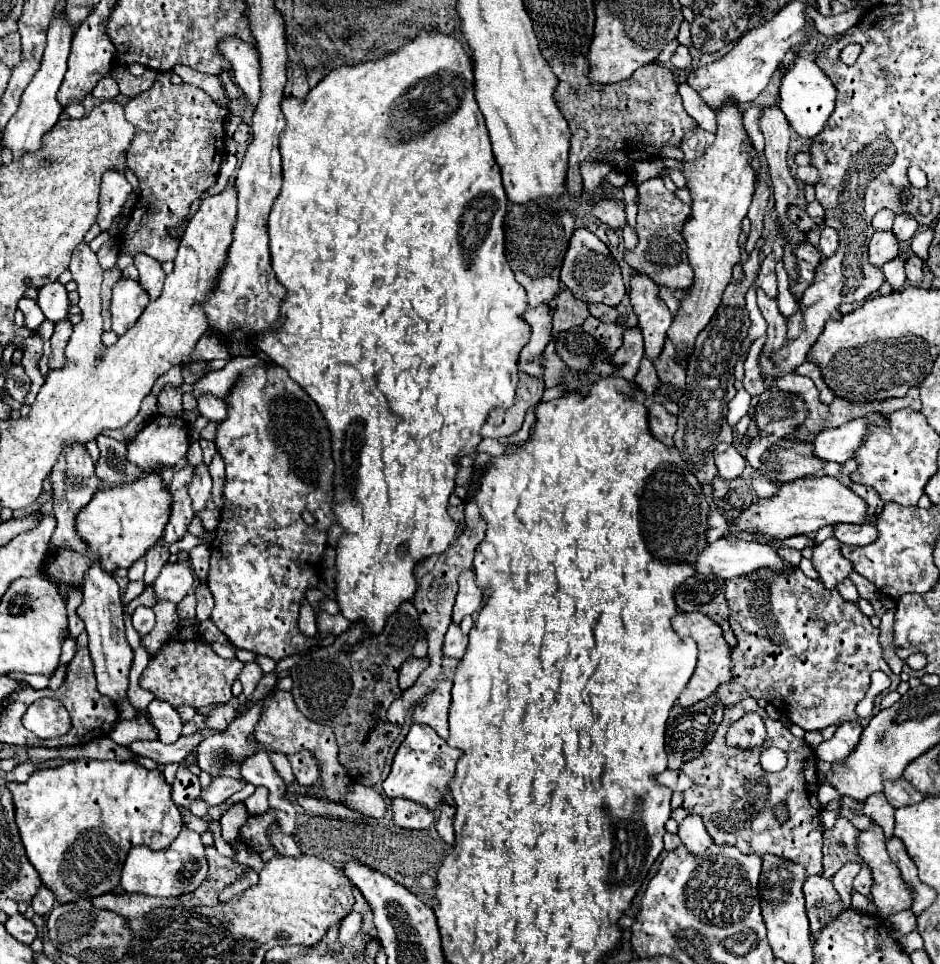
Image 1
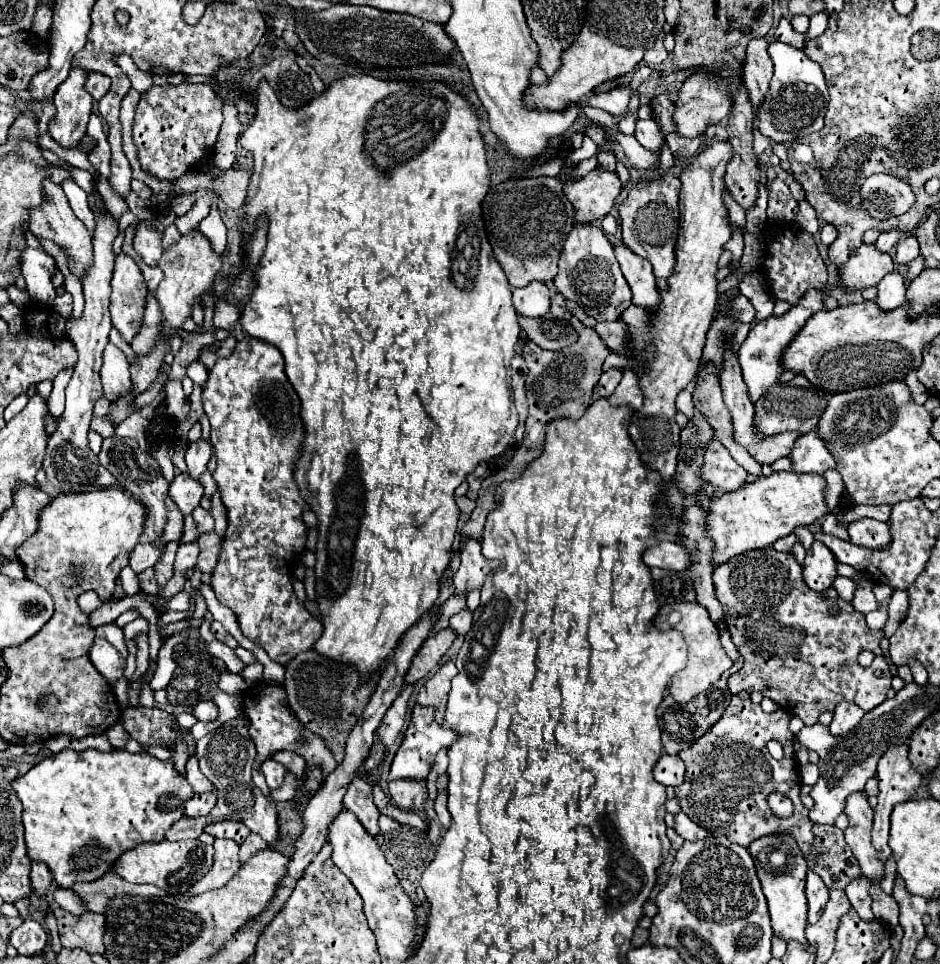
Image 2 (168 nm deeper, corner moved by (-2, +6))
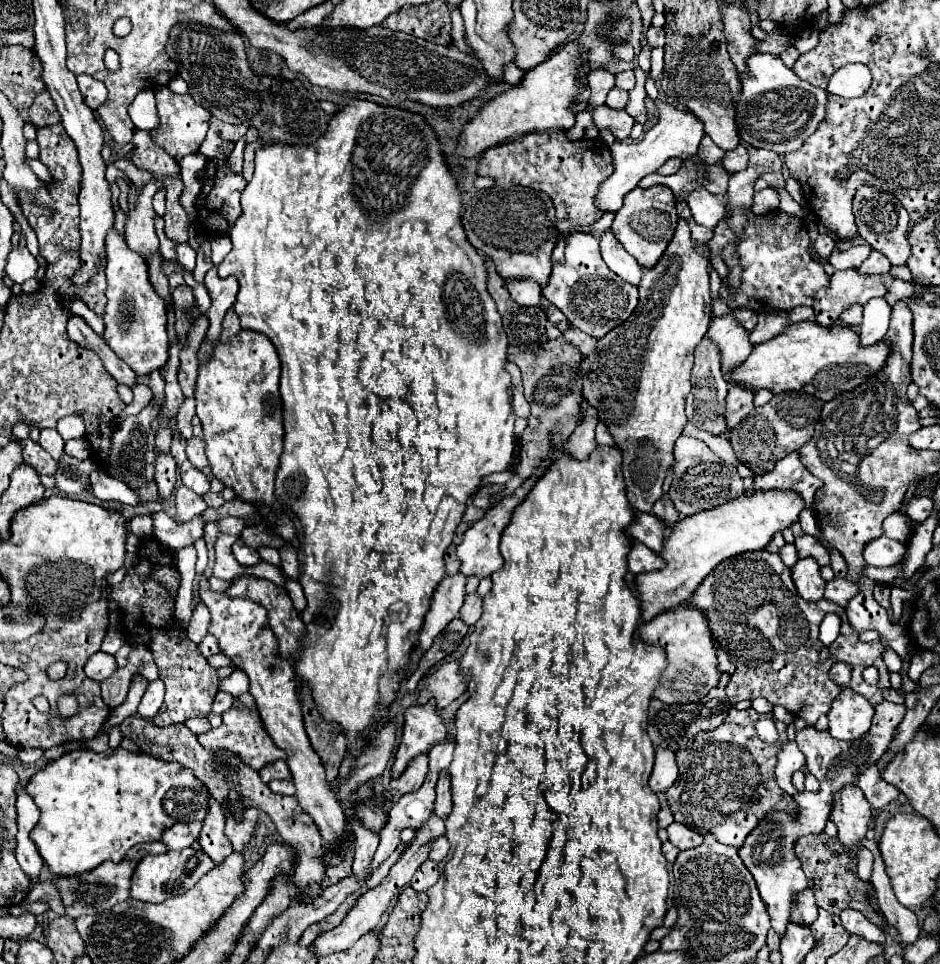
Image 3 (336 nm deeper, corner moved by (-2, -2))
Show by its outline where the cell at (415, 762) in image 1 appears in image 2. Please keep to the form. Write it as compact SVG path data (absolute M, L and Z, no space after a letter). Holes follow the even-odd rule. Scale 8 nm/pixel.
M415 705L411 725L405 731L403 743L395 753L395 759L393 759L393 765L391 765L391 771L389 771L389 781L395 781L395 779L421 779L421 781L427 781L431 765L435 763L435 755L441 749L449 749L455 743L455 739L457 739L455 731L443 729L441 725L435 723L431 707Z

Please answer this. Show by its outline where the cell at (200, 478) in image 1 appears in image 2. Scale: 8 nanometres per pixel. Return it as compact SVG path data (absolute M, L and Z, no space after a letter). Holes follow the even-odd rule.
M201 439L197 443L189 443L185 461L187 461L187 467L189 467L189 475L193 479L199 479L207 471L209 457L211 457L211 445L205 439Z

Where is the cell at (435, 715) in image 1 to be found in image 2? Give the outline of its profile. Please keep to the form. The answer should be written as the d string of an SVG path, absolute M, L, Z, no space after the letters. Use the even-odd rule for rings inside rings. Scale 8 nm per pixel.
M447 661L431 679L425 681L417 695L417 703L423 707L435 709L435 721L443 725L443 713L447 705L447 695L451 691L451 679L457 675L457 667L453 661Z

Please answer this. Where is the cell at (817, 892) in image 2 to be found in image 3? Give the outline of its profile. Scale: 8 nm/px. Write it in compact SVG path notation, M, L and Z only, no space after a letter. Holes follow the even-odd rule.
M803 889L797 897L795 897L795 905L791 907L791 921L799 923L799 925L811 925L817 919L817 905L815 905L815 897L811 889Z

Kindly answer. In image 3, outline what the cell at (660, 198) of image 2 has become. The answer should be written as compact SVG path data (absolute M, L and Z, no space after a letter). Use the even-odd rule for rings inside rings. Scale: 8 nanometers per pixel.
M653 185L647 189L635 187L625 195L623 207L615 213L611 231L625 247L625 251L637 259L637 263L651 269L667 249L669 241L673 239L677 221L679 217L675 211L675 195L669 187L665 185Z

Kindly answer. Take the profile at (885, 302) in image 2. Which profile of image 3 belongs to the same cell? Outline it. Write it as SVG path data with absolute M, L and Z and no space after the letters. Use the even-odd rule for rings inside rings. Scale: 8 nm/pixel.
M875 297L871 299L867 305L863 305L863 323L861 323L861 331L859 331L859 343L863 347L869 347L873 343L879 343L887 329L889 329L889 317L891 317L891 307L887 305L887 301L883 297Z

